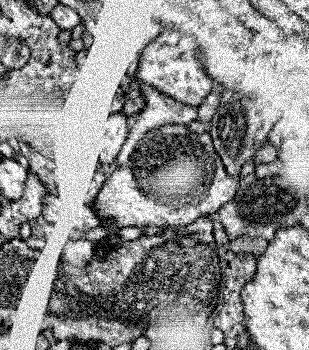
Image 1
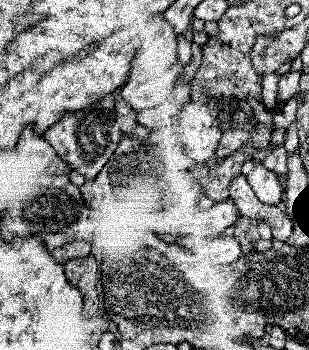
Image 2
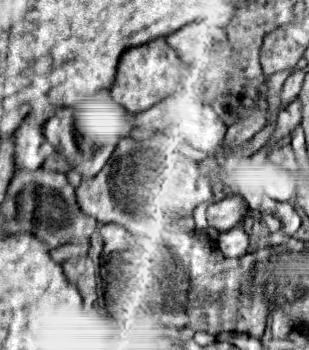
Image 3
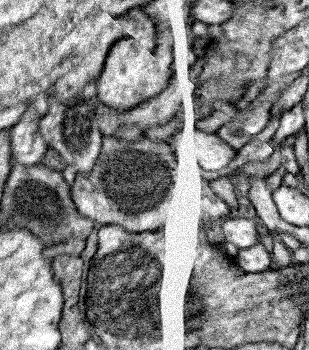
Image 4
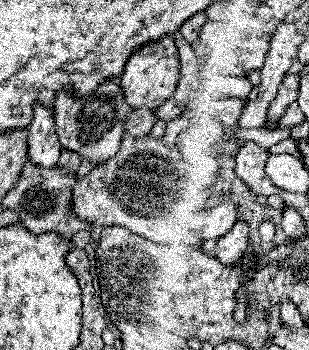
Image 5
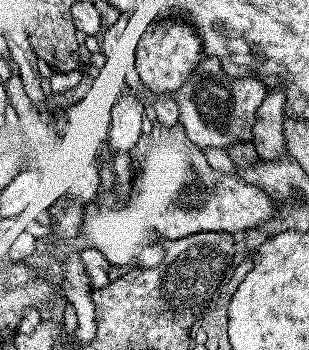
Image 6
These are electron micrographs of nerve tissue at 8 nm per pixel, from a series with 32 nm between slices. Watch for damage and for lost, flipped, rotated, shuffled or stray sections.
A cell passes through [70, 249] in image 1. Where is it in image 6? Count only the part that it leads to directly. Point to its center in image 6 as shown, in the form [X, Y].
[98, 266]

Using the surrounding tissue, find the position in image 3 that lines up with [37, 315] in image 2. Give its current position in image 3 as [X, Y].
[35, 312]

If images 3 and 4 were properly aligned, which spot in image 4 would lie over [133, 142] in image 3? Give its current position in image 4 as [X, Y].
[116, 143]

